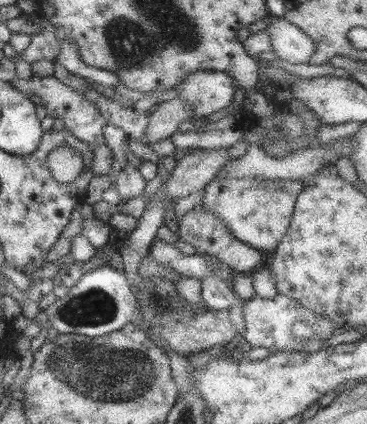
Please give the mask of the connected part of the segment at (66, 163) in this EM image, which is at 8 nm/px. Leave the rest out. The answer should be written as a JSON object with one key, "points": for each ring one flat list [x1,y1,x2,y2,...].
{"points":[[62,146,50,152,46,163,52,179,60,183,60,185,68,185,74,183,86,166,84,159,80,156,78,150,70,148,70,146]]}

